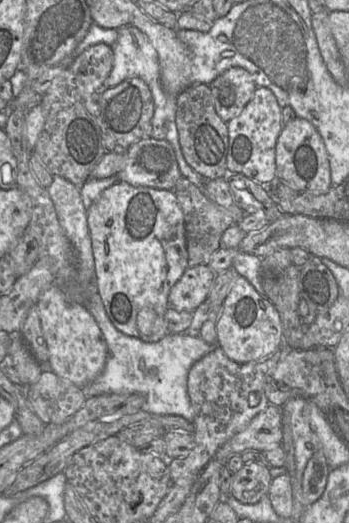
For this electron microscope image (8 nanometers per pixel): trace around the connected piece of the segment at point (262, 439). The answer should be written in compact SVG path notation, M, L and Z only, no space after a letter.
M274 404L258 413L240 432L233 435L216 451L214 458L226 461L233 455L255 450L264 451L282 441L281 408Z

